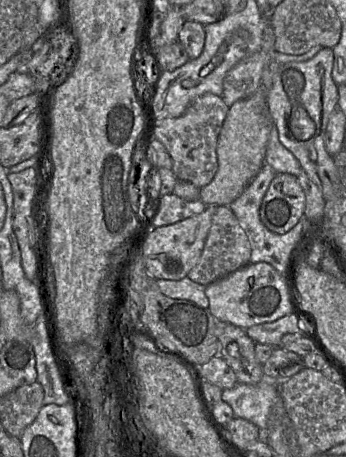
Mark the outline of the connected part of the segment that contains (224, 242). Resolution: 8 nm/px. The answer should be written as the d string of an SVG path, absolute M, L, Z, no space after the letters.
M219 205L213 214L201 257L187 277L193 282L207 286L249 264L250 256L251 245L237 217L229 206Z

